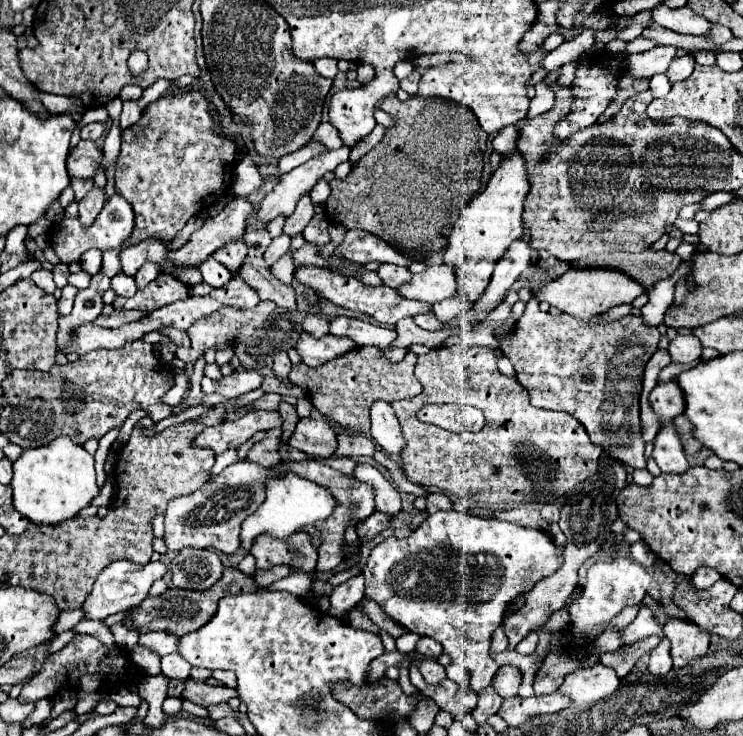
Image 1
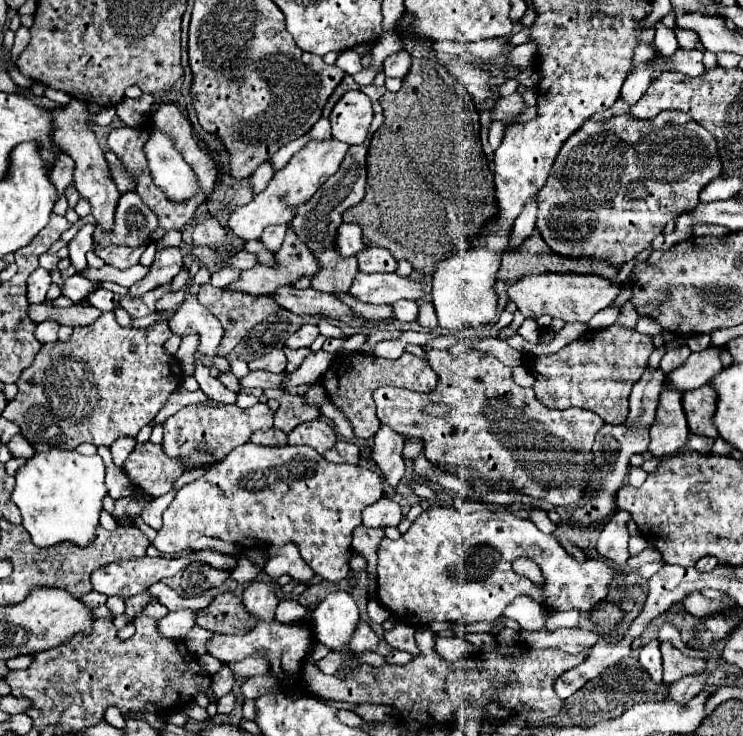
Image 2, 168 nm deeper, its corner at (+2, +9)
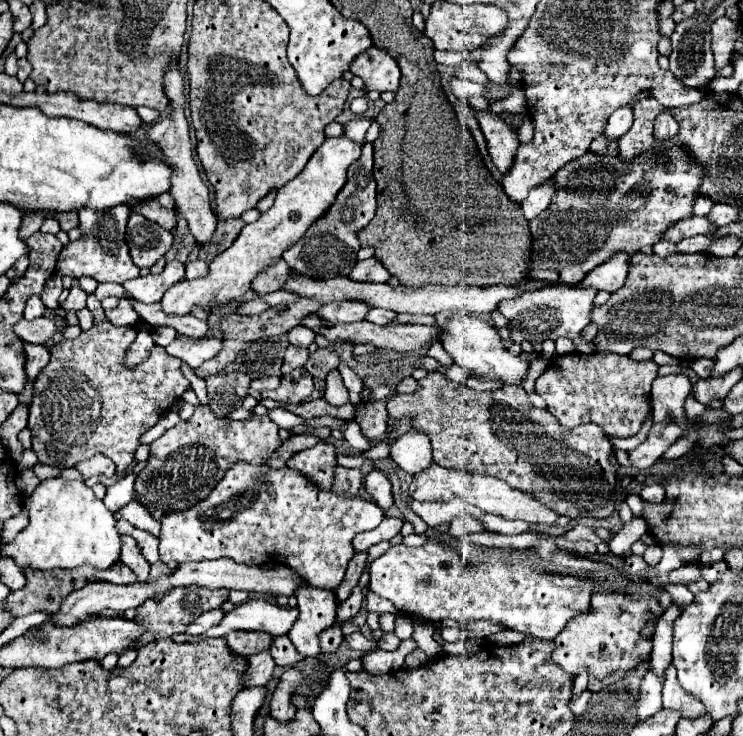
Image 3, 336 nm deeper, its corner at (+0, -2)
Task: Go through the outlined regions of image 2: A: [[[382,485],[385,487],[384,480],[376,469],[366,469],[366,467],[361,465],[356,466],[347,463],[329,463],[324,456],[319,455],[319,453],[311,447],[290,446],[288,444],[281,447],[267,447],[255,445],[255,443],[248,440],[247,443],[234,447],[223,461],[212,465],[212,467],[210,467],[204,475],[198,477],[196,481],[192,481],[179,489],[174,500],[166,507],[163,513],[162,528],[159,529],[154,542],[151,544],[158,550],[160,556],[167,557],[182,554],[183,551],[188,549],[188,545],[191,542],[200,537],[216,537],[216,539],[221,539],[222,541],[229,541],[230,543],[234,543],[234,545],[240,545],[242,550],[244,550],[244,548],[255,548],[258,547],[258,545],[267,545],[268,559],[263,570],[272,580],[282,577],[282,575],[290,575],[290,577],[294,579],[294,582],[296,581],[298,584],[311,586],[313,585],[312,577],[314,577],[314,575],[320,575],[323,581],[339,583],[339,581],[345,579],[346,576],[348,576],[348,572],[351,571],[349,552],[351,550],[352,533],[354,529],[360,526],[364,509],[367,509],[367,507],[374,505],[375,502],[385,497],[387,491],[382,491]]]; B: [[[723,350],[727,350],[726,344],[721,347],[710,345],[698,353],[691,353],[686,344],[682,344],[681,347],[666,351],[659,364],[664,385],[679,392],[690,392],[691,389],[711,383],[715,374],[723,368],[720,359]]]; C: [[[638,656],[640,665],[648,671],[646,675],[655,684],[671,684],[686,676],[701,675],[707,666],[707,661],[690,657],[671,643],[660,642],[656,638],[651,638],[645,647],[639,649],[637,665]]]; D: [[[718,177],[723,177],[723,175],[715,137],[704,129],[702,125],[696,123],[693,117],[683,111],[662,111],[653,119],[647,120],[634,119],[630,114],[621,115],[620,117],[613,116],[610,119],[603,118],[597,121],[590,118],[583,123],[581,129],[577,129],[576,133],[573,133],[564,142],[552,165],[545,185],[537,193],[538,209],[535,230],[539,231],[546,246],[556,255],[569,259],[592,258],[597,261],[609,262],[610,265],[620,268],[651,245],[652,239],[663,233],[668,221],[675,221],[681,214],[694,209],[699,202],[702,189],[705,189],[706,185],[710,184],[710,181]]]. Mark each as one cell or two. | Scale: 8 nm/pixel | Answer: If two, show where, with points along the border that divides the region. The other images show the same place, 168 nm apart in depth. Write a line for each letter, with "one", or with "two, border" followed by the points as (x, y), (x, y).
A: two, border (268, 546), (291, 542), (301, 558), (315, 574)
B: two, border (691, 353), (680, 365), (672, 369), (664, 377)
C: two, border (661, 642), (659, 644), (659, 651), (663, 681)
D: one

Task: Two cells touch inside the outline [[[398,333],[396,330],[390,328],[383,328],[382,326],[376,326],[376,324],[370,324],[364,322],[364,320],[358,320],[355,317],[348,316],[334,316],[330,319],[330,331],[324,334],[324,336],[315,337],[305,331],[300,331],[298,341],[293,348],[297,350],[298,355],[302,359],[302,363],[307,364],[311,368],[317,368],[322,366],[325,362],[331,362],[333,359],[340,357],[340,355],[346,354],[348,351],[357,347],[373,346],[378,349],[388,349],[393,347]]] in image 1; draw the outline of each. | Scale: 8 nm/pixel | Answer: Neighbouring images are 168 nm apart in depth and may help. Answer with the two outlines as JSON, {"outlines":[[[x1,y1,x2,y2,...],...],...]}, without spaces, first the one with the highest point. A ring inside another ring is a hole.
{"outlines":[[[334,316,330,319,329,334,334,336,348,337,353,342,357,342,357,347,373,346,378,349,388,349,393,347,398,333,390,328,383,328,358,320,355,317]],[[303,329,293,348,297,350,302,363,317,368,357,348,357,342,353,342,348,337,334,336,329,333,315,337]]]}

